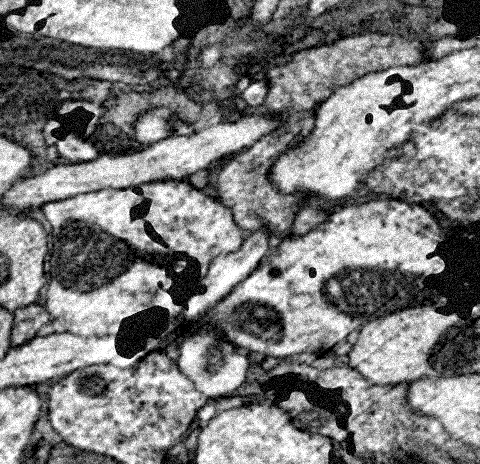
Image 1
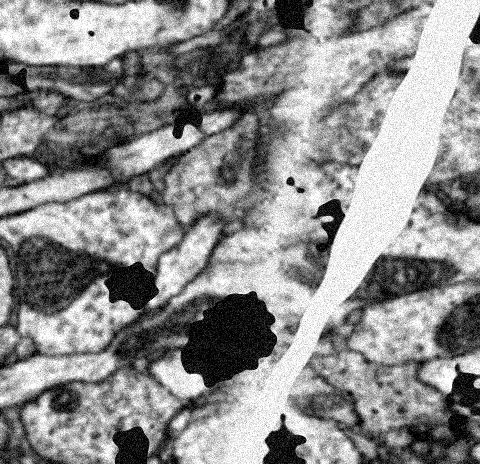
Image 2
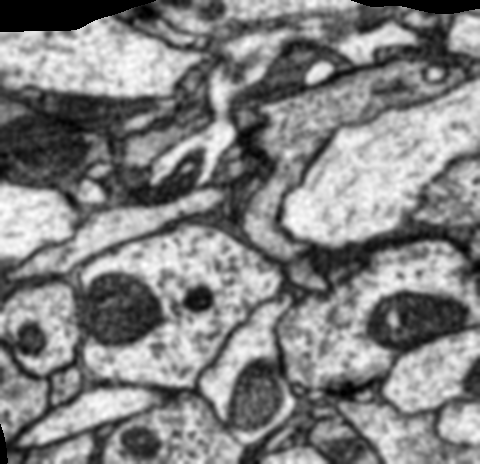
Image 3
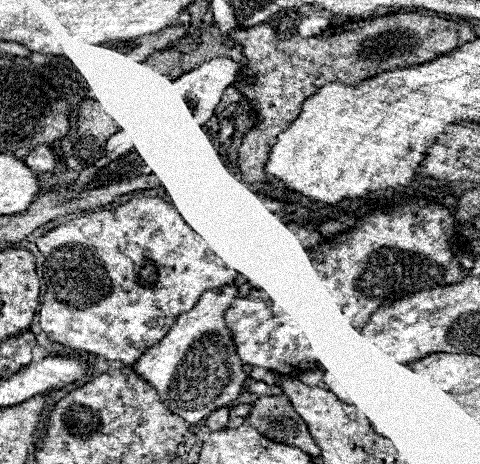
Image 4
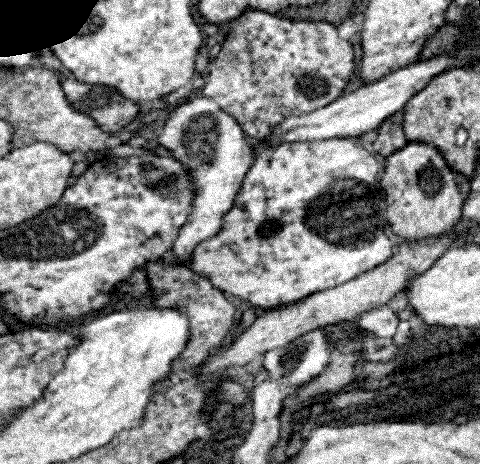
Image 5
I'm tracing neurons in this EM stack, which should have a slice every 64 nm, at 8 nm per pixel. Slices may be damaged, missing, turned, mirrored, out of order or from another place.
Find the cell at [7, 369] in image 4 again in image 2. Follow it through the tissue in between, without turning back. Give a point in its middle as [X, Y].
[0, 346]

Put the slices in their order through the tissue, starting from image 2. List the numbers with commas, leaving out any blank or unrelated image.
2, 1, 5, 3, 4

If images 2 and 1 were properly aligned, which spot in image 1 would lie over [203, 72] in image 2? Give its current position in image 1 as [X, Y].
[259, 66]

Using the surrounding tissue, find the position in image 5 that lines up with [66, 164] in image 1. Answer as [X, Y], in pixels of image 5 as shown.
[382, 304]

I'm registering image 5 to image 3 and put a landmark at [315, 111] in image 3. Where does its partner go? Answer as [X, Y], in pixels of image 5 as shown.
[173, 431]

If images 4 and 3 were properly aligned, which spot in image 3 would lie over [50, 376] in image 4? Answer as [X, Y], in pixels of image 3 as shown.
[106, 408]

